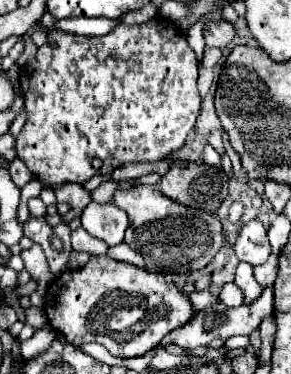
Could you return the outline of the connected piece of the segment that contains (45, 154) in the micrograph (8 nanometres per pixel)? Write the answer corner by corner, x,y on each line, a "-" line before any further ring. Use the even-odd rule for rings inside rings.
156,16
144,24
138,24
138,26
120,24
110,34
98,36
98,38
86,38
86,36
78,36
78,34
70,34
70,32
62,32
62,30
52,28
52,30
48,30
48,42
38,48
38,54
34,56
34,60
30,60
26,66
20,68
20,88
22,88
22,96
24,96
24,104
26,104
26,122
24,122
20,136
16,138
16,154
20,160
26,162
28,170
36,178
42,178
46,182
46,186
50,186
50,188
60,186
64,182
78,182
80,184
80,182
90,180
96,174
106,176
126,162
162,160
168,154
182,148
186,136
194,128
194,122
200,112
200,92
198,92
196,80
198,80
198,58
196,58
194,50
188,46
182,28
168,18
-
94,158
100,158
104,162
100,170
92,168

